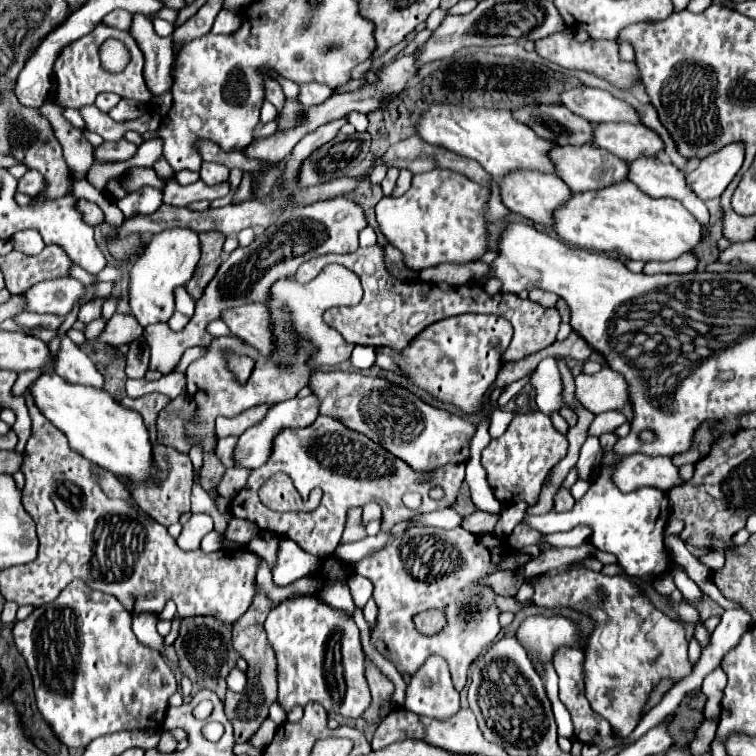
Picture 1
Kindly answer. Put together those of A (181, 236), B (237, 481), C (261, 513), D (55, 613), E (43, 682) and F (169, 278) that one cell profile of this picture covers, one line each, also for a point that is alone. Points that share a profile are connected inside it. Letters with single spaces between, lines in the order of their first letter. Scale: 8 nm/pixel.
A F
B
C
D E

